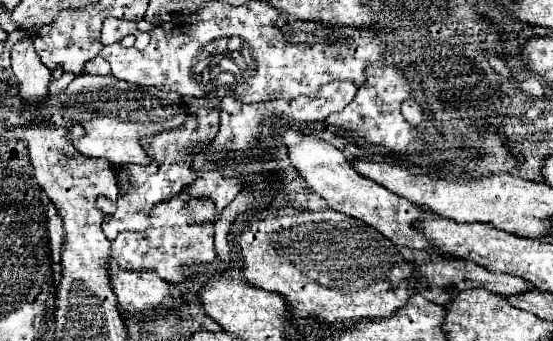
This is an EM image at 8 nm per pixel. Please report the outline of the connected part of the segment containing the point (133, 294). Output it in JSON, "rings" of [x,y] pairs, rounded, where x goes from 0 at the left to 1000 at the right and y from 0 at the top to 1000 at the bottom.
{"rings":[[[204,757],[197,762],[197,833],[212,862],[215,909],[222,921],[226,915],[248,921],[273,897],[288,897],[309,845],[306,827],[291,821],[277,798],[219,792],[212,768],[204,768]]]}

